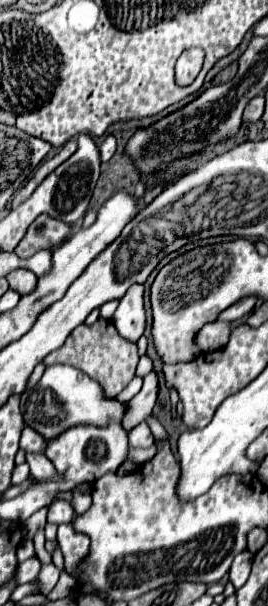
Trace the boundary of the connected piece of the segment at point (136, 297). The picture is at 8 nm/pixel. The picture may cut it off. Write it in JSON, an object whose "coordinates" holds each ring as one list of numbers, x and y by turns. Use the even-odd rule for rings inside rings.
{"coordinates":[[133,284,125,296,119,302,119,308,113,316,113,324,119,330,119,334,127,340,139,340,141,334,145,332,145,306,143,306,143,284]]}

